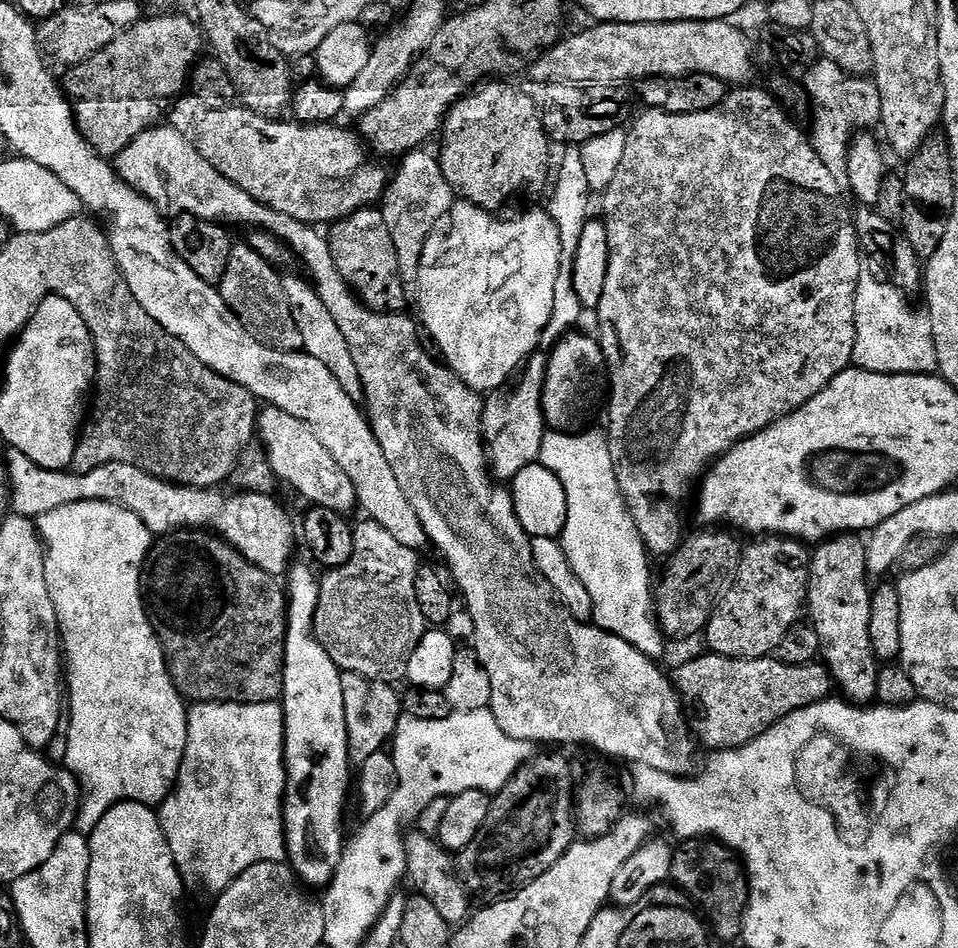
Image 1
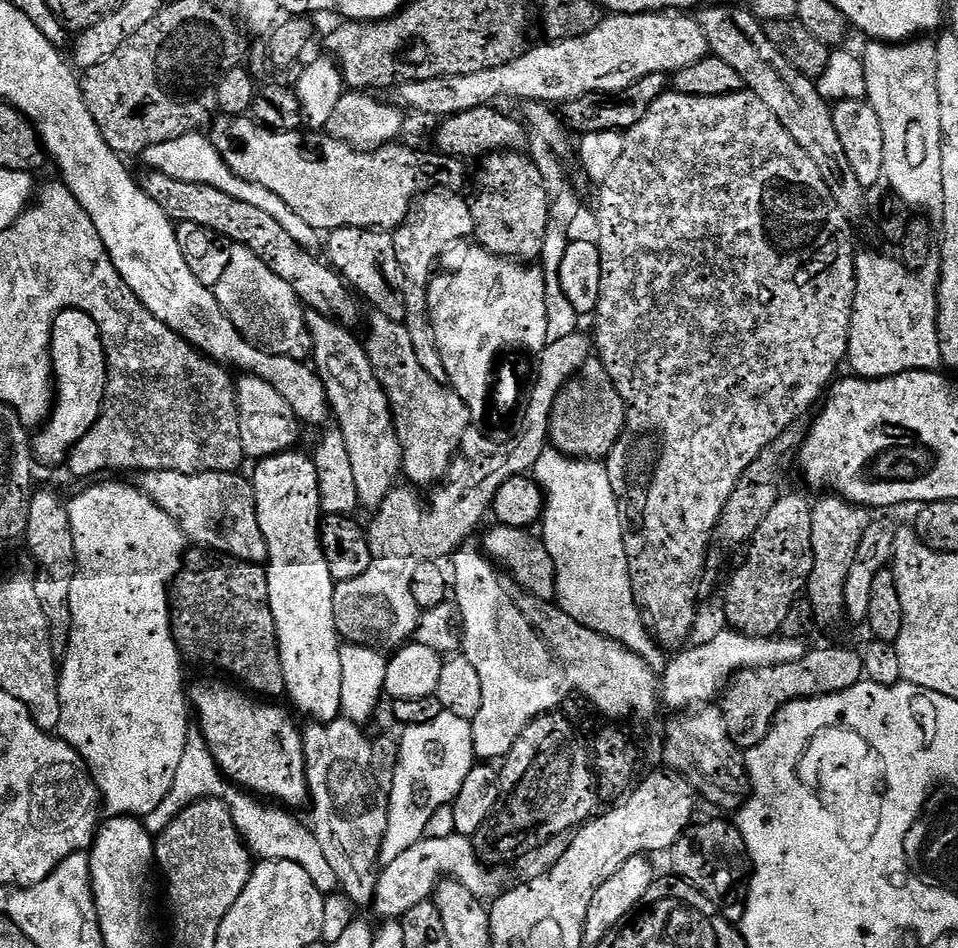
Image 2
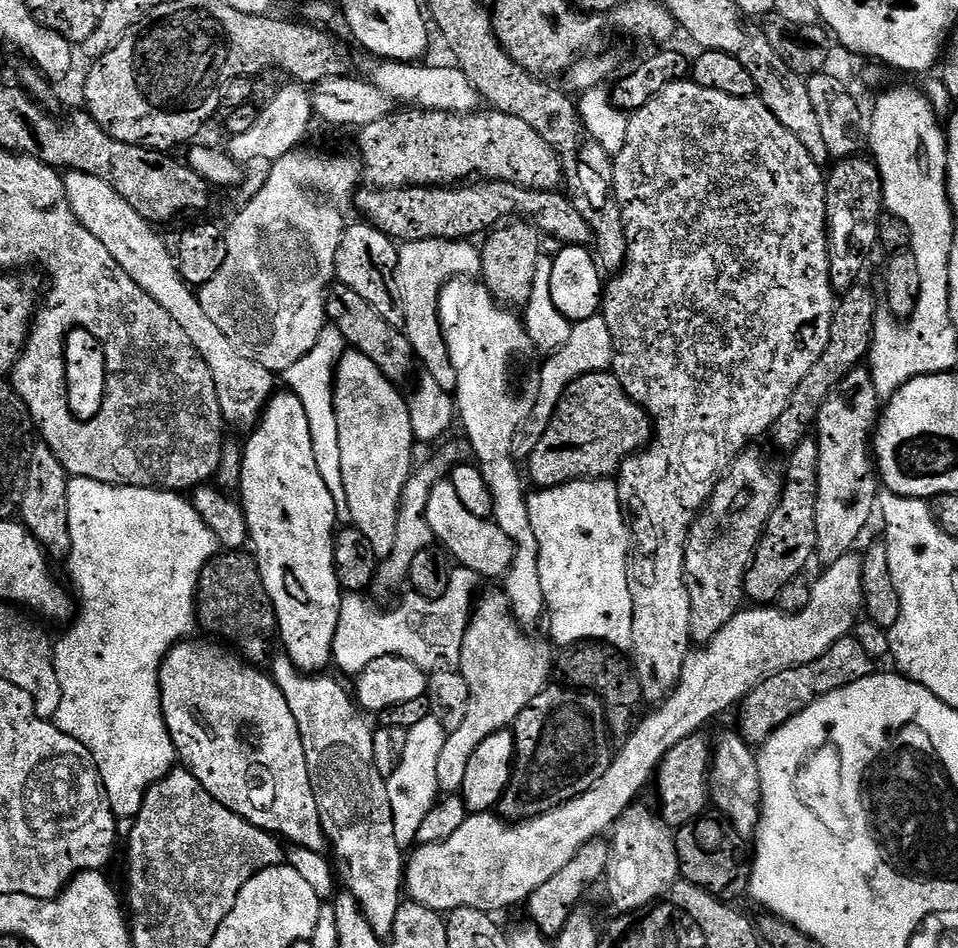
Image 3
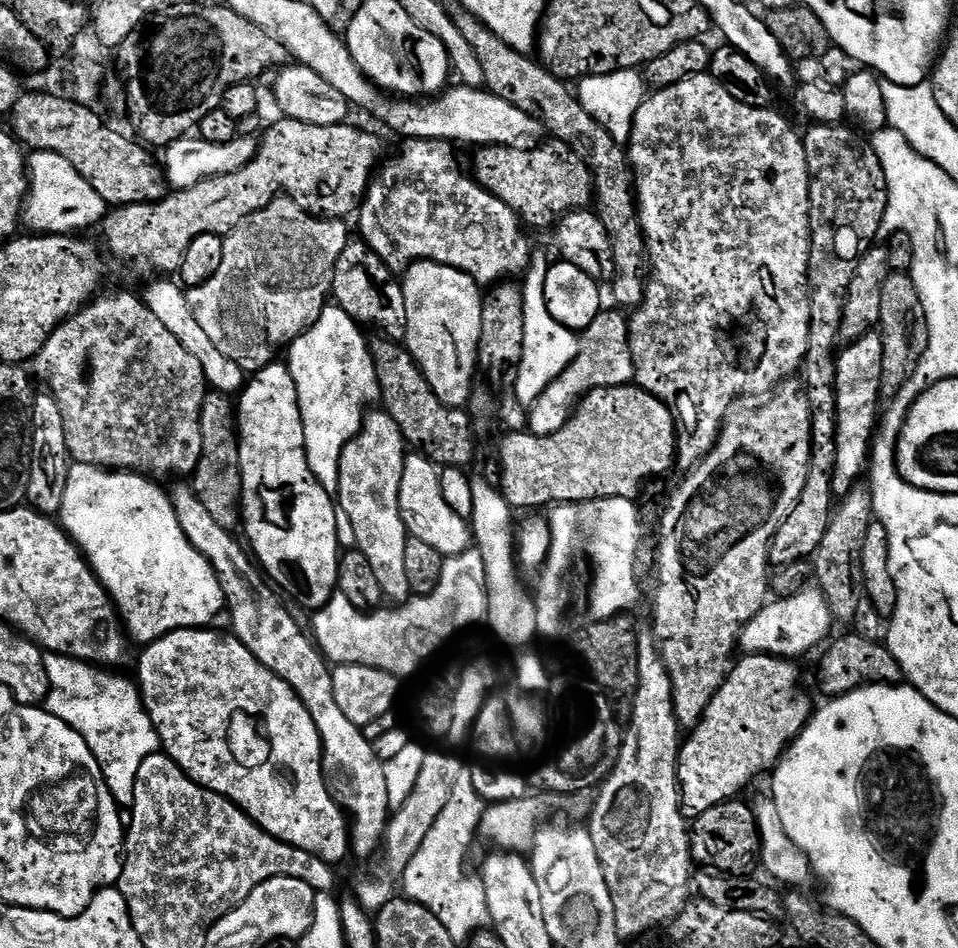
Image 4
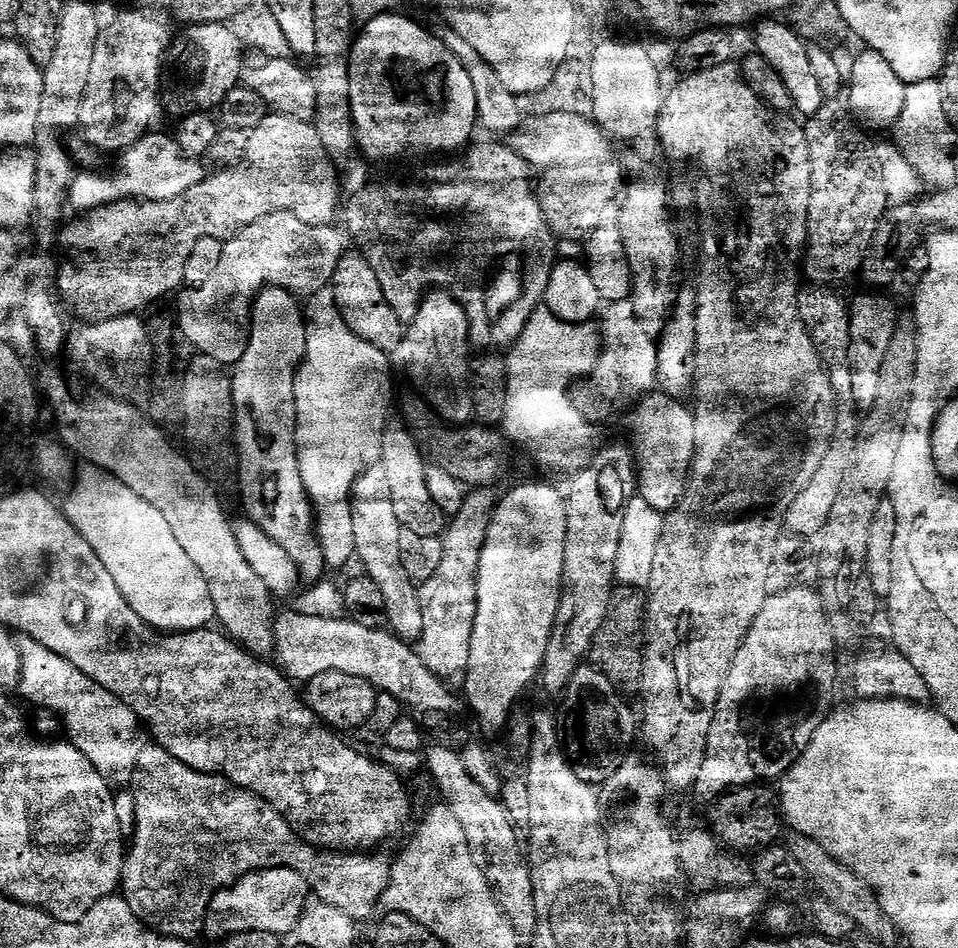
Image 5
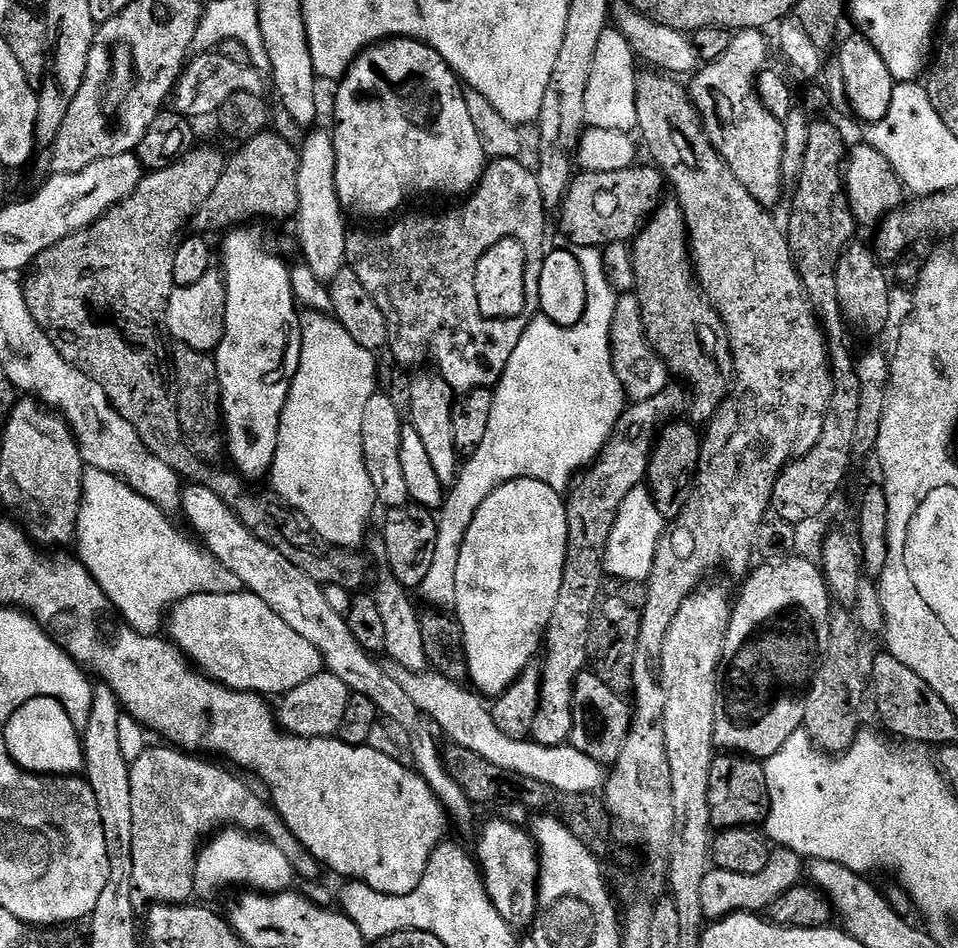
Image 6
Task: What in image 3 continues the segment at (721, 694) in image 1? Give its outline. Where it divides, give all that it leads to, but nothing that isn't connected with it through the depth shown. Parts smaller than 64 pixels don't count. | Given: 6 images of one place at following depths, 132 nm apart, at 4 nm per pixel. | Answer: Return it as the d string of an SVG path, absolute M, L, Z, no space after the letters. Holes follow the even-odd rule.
M852 634L843 636L838 642L834 642L834 646L830 646L830 650L826 650L826 654L822 654L814 662L799 664L796 668L787 668L775 672L773 676L765 676L761 684L745 696L739 705L738 731L747 744L763 746L781 726L790 722L790 718L802 714L806 706L818 702L818 698L834 690L842 690L842 686L862 682L862 678L873 675L873 672L874 661L870 654L866 654L862 642L858 642Z

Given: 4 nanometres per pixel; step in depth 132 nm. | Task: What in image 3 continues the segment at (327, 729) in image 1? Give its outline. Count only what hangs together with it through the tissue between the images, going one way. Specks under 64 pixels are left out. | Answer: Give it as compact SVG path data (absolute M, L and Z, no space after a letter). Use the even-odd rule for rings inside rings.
M280 390L273 395L264 407L264 414L256 425L252 436L248 440L248 445L243 445L244 461L242 462L242 474L238 485L238 496L244 506L244 516L248 520L248 534L251 547L256 547L254 559L256 565L260 567L260 577L266 586L266 594L270 594L270 602L276 611L276 626L278 629L278 640L284 643L283 651L294 661L297 668L302 672L309 674L320 674L325 671L324 668L333 663L332 647L334 646L335 631L339 622L339 606L342 597L342 589L339 578L336 576L335 566L335 542L338 533L338 517L334 498L330 498L330 490L326 490L326 482L322 482L322 474L318 474L318 462L314 462L314 442L310 442L310 421L306 419L306 410L302 407L302 402L287 390Z

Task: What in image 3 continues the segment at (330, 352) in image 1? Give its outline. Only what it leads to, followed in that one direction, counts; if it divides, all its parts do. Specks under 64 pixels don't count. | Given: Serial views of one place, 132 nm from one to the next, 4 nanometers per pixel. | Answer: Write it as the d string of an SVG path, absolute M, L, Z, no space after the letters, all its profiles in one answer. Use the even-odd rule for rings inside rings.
M348 350L345 351L344 357L336 363L336 382L332 390L332 397L334 398L334 414L338 418L338 443L340 449L342 449L342 484L346 489L346 504L350 506L350 524L351 527L361 531L366 541L370 542L370 546L373 547L373 554L377 558L386 557L394 550L394 538L398 534L398 514L400 513L402 490L406 486L409 476L414 471L414 463L412 464L414 437L412 434L412 423L410 422L410 410L408 409L408 400L405 393L403 396L400 391L401 389L397 385L386 378L386 374L382 374L382 370L378 370L378 366L374 366L374 362L370 362L370 358L366 358L366 354Z

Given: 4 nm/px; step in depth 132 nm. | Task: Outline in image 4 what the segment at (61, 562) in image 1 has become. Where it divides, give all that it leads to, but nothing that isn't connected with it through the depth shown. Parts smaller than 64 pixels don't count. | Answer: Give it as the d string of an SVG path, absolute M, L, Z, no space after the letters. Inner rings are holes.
M73 463L58 515L64 531L76 541L77 548L112 597L127 635L140 646L150 645L179 628L211 625L211 620L226 608L212 563L186 538L171 495L155 483L159 484L144 474ZM45 655L44 669L48 675L48 711L86 738L94 758L98 758L110 794L117 804L131 805L139 767L146 758L161 751L160 739L154 730L154 722L150 722L139 687L131 679L115 676L112 673L115 671L85 664L70 656Z

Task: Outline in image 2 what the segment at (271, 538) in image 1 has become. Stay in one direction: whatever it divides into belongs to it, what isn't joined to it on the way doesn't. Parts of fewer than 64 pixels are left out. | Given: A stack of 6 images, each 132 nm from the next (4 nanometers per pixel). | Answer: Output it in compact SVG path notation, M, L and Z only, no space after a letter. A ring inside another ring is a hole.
M174 470L138 472L134 476L139 488L156 503L184 532L193 545L205 550L223 552L235 560L263 565L268 559L266 538L258 526L252 485L236 472L199 472L178 474Z

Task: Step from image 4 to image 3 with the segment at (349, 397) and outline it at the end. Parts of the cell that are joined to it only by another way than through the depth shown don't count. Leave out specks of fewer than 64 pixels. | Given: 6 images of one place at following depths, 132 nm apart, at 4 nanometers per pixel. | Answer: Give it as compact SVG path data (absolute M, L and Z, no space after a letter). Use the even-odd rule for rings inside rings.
M325 326L318 340L304 358L283 372L282 380L287 391L293 392L306 410L306 419L310 421L310 442L314 442L314 462L318 462L318 474L334 498L336 515L341 521L350 521L350 506L346 504L346 489L342 484L342 449L338 443L338 418L334 414L332 390L336 382L336 363L344 357L346 345L344 335L331 326Z

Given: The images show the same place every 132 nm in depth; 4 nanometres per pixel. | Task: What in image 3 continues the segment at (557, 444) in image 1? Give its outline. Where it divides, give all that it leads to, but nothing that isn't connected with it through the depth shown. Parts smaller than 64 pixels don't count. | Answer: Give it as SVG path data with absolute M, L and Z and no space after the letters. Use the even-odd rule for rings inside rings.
M611 479L603 480L575 480L562 486L553 488L542 488L533 491L527 497L526 503L530 514L530 526L534 530L534 538L538 542L538 574L542 582L542 594L544 595L545 609L552 612L552 640L553 645L568 644L575 646L581 642L589 640L599 640L602 644L609 644L621 650L628 650L632 647L632 627L634 626L634 610L632 609L632 599L628 582L630 579L630 525L625 517L624 511L620 509L620 499L615 483Z

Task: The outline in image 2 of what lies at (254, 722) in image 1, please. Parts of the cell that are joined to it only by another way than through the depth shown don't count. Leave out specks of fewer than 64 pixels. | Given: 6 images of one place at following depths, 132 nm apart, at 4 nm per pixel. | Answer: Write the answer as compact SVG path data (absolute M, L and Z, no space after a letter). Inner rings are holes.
M196 728L189 731L186 748L174 772L174 783L169 794L166 794L157 809L144 818L144 825L151 835L160 835L182 809L188 808L196 800L213 798L223 800L232 811L234 826L240 831L240 837L257 861L285 860L294 862L294 866L302 866L302 870L306 871L319 892L325 896L333 895L339 889L330 861L326 859L326 854L322 854L322 846L318 846L318 838L312 833L311 827L305 821L303 824L302 821L295 820L291 811L275 803L265 802L229 783L217 766L204 736Z

